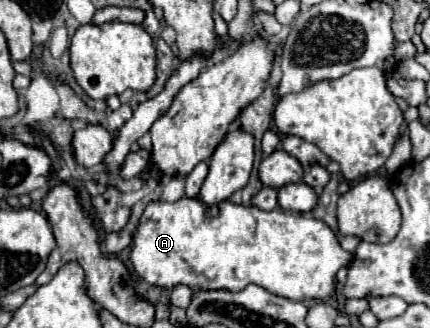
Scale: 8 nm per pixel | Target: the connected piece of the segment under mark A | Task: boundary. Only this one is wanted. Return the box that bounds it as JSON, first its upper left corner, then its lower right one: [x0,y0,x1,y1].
[130,198,352,300]

